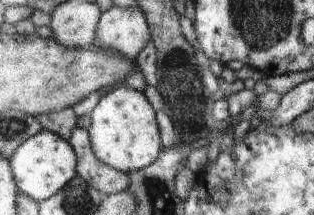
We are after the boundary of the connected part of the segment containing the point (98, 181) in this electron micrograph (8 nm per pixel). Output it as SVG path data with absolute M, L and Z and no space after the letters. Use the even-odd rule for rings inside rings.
M77 126L68 139L79 156L76 175L84 178L90 186L101 193L116 194L127 190L127 173L108 166L100 160L92 148L91 134L85 128Z

